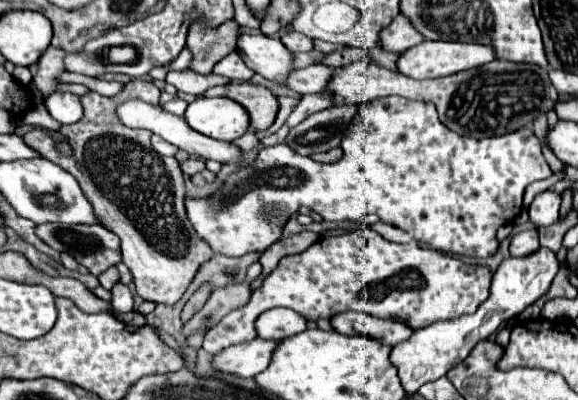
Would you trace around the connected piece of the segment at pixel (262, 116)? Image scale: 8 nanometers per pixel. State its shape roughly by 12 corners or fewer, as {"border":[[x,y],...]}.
{"border":[[249,82],[209,88],[251,116],[251,130],[269,128],[279,110],[267,88]]}

